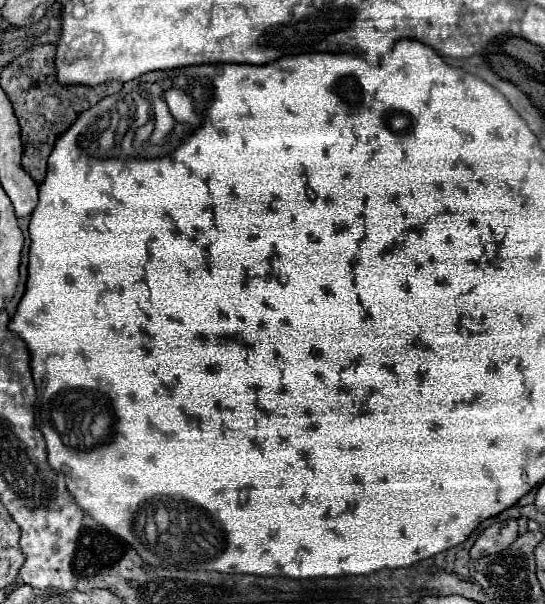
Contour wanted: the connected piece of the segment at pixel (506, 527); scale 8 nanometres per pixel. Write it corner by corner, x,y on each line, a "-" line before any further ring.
516,520
496,522
478,536
474,546
470,548
470,558
482,558
482,556
496,554
496,552
508,548
512,544
512,540
516,540
516,536
518,536

